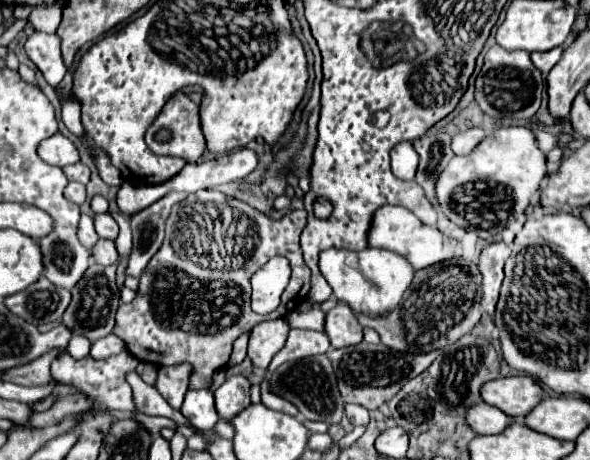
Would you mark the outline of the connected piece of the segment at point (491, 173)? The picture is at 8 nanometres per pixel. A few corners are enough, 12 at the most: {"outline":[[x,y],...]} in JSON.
{"outline":[[499,127],[439,175],[439,205],[463,183],[499,183],[523,215],[547,175],[527,127]]}

